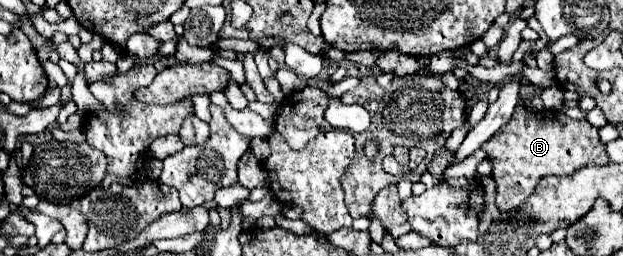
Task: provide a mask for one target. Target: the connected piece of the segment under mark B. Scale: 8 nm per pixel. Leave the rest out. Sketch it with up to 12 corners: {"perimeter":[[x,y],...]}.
{"perimeter":[[517,107],[483,147],[501,213],[545,175],[607,165],[599,129]]}

